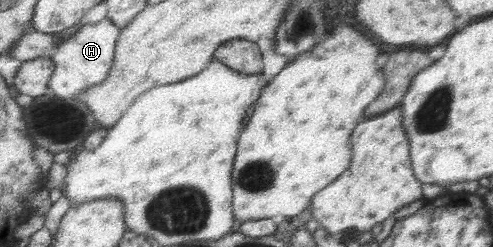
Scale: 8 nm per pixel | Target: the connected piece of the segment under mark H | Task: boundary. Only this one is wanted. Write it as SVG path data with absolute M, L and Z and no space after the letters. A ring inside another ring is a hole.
M109 16L98 23L85 24L78 33L63 41L51 56L57 70L50 82L51 89L64 99L79 98L87 89L104 83L115 64L118 43L121 41L122 27Z

